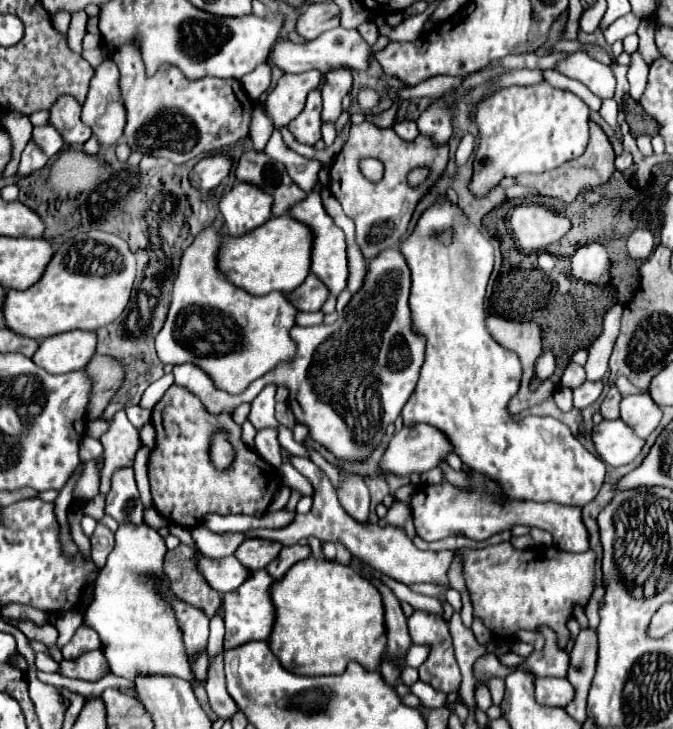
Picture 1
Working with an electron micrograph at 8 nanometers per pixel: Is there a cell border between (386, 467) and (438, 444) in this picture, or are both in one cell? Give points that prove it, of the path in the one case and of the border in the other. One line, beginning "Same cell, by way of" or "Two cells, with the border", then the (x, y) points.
Same cell, by way of (416, 464)

